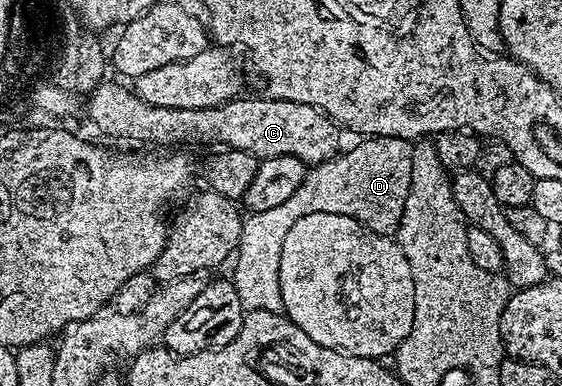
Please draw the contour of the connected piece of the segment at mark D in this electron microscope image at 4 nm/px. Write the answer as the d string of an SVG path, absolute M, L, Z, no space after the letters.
M369 136L362 142L365 143L363 143L362 146L355 147L350 154L341 152L338 153L336 158L329 159L328 162L316 163L316 165L306 173L303 184L299 188L299 192L295 192L295 196L291 196L291 200L287 200L284 204L278 204L275 208L267 208L267 212L263 212L262 214L250 213L248 217L244 219L241 227L241 245L238 246L235 251L235 261L232 263L232 266L234 265L233 275L231 275L231 281L233 285L237 287L237 291L239 292L239 300L241 301L242 307L248 308L249 310L270 310L276 314L282 313L284 302L283 292L281 291L281 285L279 284L279 264L281 263L280 246L283 244L283 240L287 240L287 232L292 228L292 225L303 216L311 216L316 212L316 210L319 212L335 212L339 216L351 216L352 218L358 218L358 220L365 223L370 230L374 230L377 234L387 234L390 236L396 235L397 225L401 222L405 201L407 200L409 189L412 184L411 170L413 168L413 146L408 138L379 138L376 136Z

